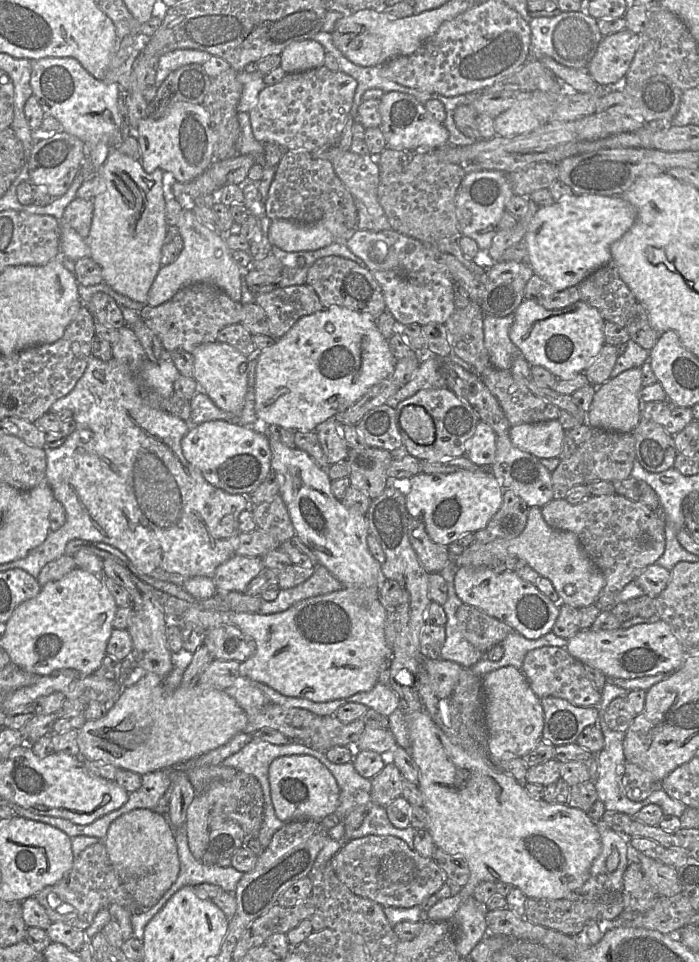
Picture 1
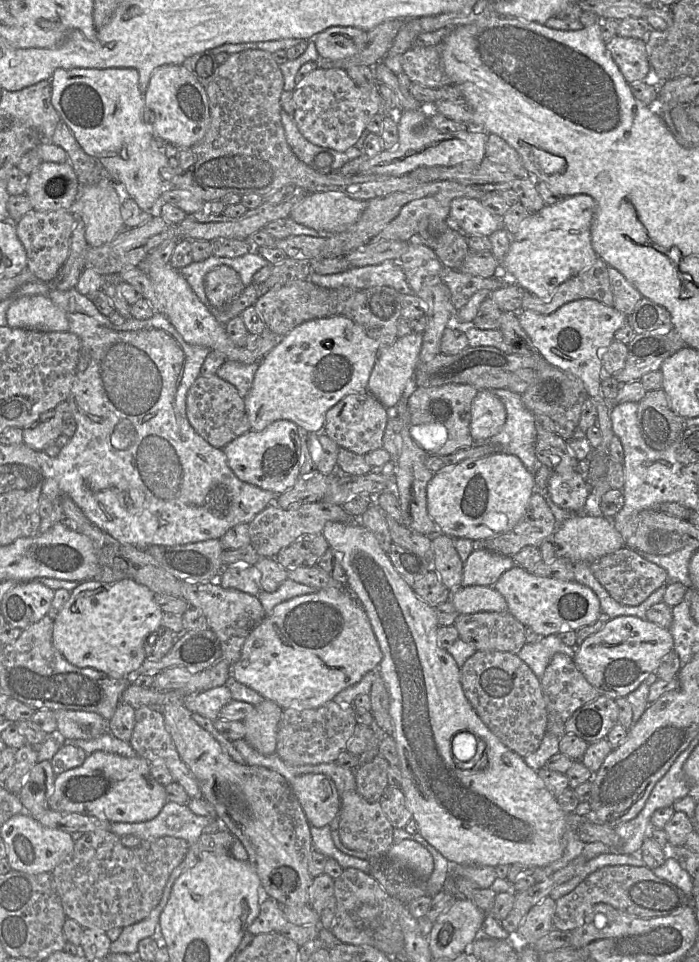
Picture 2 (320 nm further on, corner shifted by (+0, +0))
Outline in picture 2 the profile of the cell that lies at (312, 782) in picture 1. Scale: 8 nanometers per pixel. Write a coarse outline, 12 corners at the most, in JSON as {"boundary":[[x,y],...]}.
{"boundary":[[324,774],[290,786],[310,825],[330,825],[340,812],[335,783]]}

